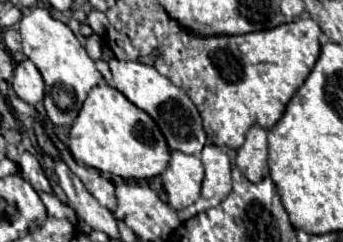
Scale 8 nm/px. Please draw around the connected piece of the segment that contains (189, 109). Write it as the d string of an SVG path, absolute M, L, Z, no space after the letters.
M111 59L109 67L113 73L113 87L117 91L121 91L133 105L143 109L145 113L149 113L157 121L157 125L161 127L171 151L177 149L177 151L183 151L189 155L201 153L203 145L207 143L207 137L205 137L205 131L201 125L199 111L183 89L175 87L167 77L157 73L157 69L151 65L143 65L137 61Z

